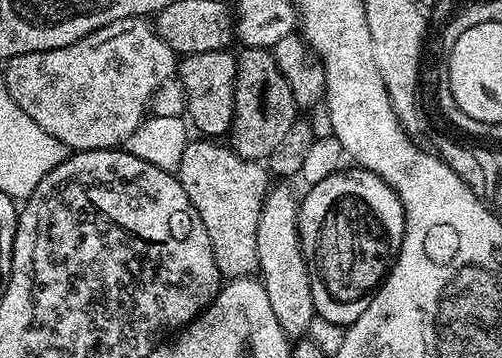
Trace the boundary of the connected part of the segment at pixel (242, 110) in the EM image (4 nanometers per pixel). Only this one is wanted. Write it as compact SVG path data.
M245 47L239 51L236 54L234 119L228 131L228 142L240 157L262 162L269 159L272 148L276 148L288 128L292 128L299 117L300 107L294 103L292 88L288 88L288 80L284 80L284 74L269 49Z

